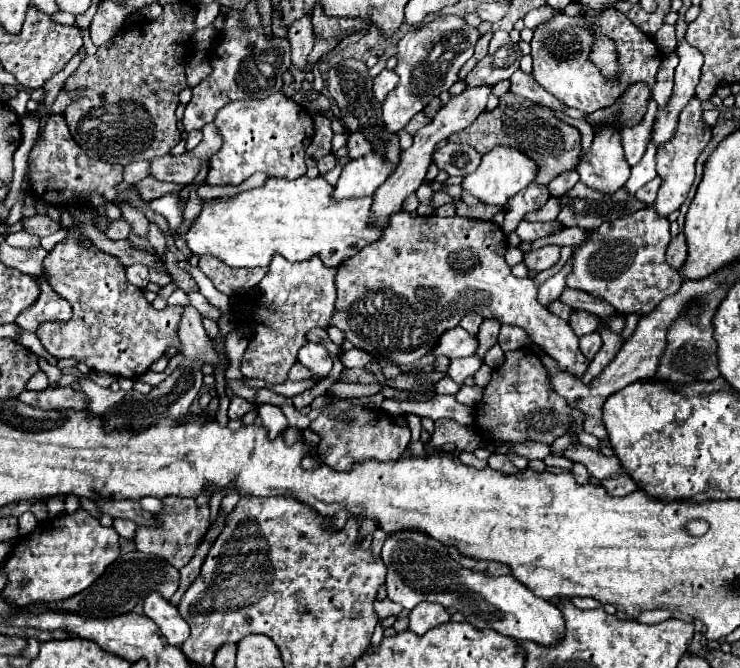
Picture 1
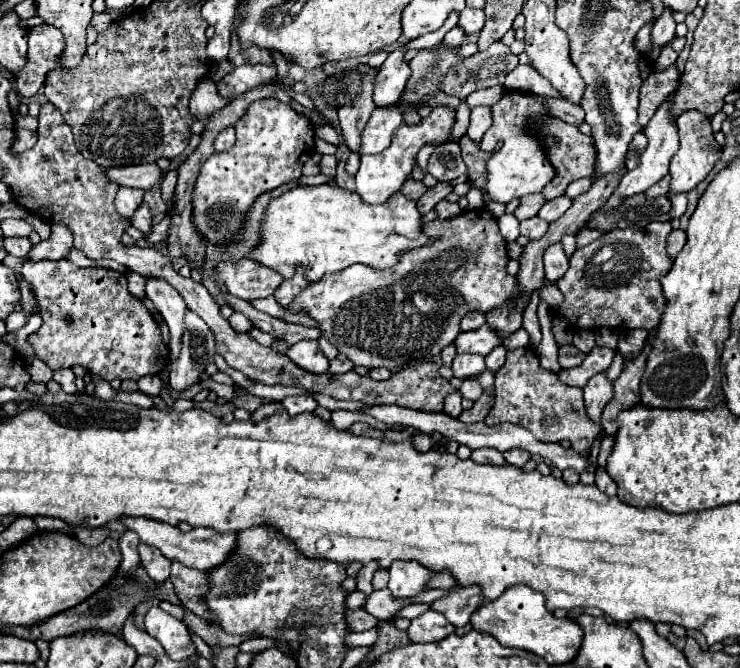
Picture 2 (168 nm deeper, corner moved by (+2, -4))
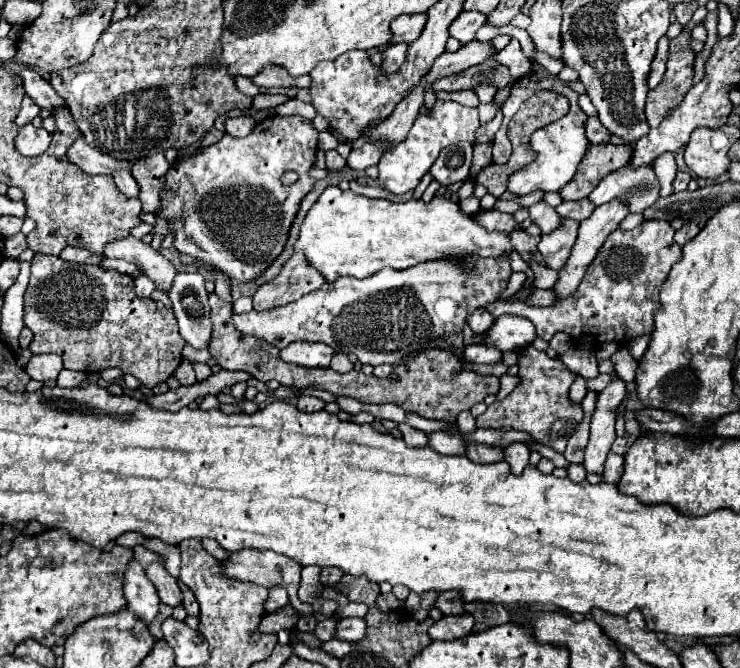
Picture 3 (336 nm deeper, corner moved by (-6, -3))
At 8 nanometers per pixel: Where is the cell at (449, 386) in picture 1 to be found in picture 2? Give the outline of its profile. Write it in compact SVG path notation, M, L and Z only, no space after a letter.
M450 393L450 397L444 399L444 411L446 411L448 415L452 415L452 417L458 417L460 411L462 411L460 401L462 401L462 395L460 395L460 393Z

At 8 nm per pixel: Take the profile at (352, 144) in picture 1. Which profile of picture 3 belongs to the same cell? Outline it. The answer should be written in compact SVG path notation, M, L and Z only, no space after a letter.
M400 42L400 44L394 44L394 46L388 46L384 50L384 62L382 62L382 68L384 72L396 72L402 62L406 60L406 50L408 50L408 44L406 42Z

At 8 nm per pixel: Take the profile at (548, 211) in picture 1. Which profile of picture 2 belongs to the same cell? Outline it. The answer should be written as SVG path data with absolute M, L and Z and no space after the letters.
M556 197L556 199L544 203L544 207L538 211L538 217L544 219L544 221L548 221L548 223L552 223L552 221L556 221L558 217L562 217L564 211L566 211L570 205L572 205L572 199L568 199L568 197Z

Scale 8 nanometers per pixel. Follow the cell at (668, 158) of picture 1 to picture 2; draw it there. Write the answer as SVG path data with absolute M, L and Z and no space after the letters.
M692 109L692 111L684 111L678 119L676 119L676 125L680 127L680 149L676 151L676 155L672 157L670 161L670 189L668 189L668 199L678 195L678 193L688 193L692 191L708 173L710 169L714 167L714 163L720 159L720 145L716 143L714 139L714 131L712 131L712 125L710 125L710 119L704 117L700 111Z

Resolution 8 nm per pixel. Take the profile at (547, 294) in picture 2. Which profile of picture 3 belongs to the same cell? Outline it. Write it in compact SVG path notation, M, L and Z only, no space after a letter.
M532 290L526 304L528 306L552 306L556 302L552 290Z

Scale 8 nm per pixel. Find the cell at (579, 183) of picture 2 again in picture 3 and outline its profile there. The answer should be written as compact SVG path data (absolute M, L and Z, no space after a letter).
M652 164L624 166L608 174L588 198L596 206L610 200L622 200L630 212L644 212L660 198L660 182Z

